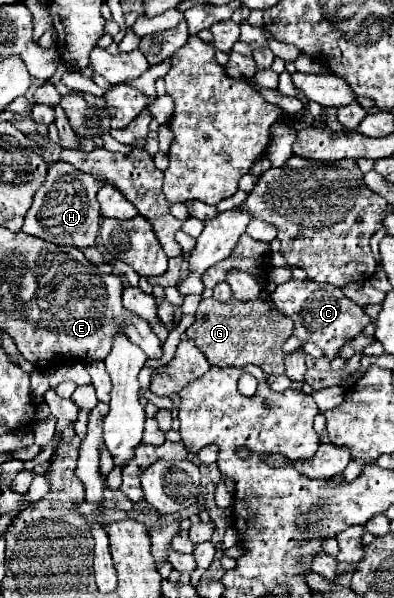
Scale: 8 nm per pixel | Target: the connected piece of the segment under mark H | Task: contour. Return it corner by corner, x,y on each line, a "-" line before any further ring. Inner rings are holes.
55,163
49,167
47,183
43,183
39,195
35,195
35,205
27,213
23,231
39,239
51,241
55,245
71,245
77,249
95,247
99,233
99,203
97,191
103,183
93,175
77,171
69,163

